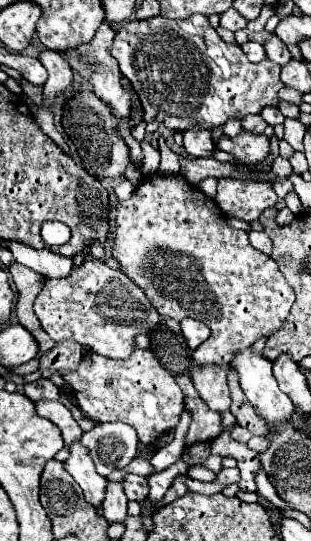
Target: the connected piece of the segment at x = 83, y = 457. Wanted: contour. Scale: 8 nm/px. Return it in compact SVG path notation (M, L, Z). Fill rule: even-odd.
M76 442L70 450L70 458L64 462L68 474L80 484L82 492L84 492L84 500L88 500L88 504L92 504L96 510L100 510L100 504L104 500L104 488L106 488L106 478L102 478L96 468L92 458L88 456L88 450Z

